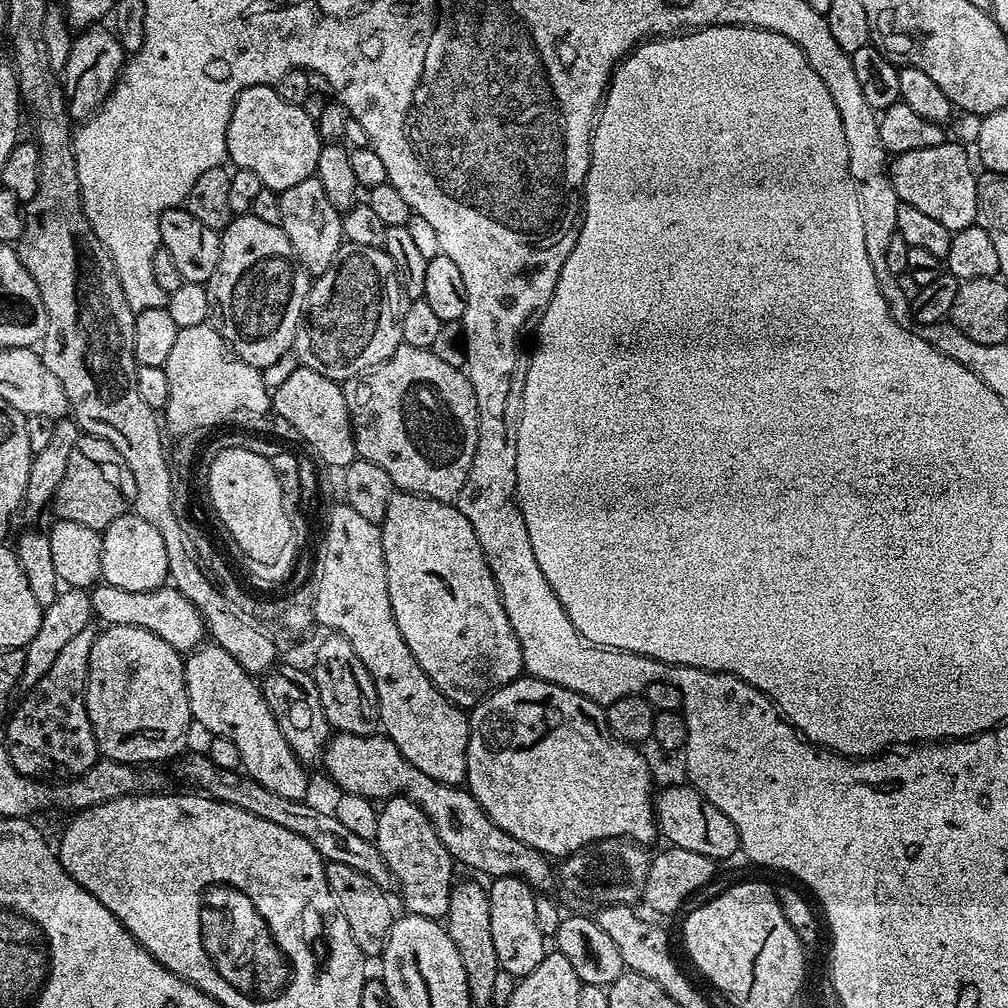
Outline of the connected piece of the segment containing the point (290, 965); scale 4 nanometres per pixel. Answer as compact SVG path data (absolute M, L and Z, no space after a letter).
M204 880L196 888L196 940L204 952L204 968L212 968L248 1004L276 1004L296 988L296 960L280 944L280 936L276 936L272 920L260 912L256 896L232 880Z

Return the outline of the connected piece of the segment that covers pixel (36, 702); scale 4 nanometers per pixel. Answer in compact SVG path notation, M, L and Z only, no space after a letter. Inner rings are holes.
M82 629L58 653L54 666L42 674L34 687L27 689L24 701L17 703L7 717L8 729L3 743L10 754L10 762L29 778L75 778L89 772L98 759L98 749L88 707L84 704L84 691L88 689L90 650L94 650L97 629Z

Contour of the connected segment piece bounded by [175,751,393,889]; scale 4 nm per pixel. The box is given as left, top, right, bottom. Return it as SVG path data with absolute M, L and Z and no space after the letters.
M203 751L192 752L178 760L175 761L177 776L186 783L193 784L197 793L238 806L258 818L266 818L278 826L286 826L286 830L294 830L299 836L305 836L327 863L342 862L342 866L351 866L352 869L366 874L366 878L374 878L379 888L387 889L393 883L390 870L375 843L366 838L358 838L358 834L353 834L346 826L342 826L342 822L338 822L331 811L308 812L307 803L282 798L282 794L266 790L266 786L262 786L243 771L214 766L214 762Z

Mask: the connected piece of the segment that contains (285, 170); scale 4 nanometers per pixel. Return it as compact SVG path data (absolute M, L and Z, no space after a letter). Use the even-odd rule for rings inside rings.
M273 85L250 86L238 94L230 114L230 126L226 130L228 160L234 162L236 168L254 170L263 187L279 194L285 192L290 186L298 186L298 182L313 179L318 166L321 143L320 130L313 116L306 114L303 106L291 104L280 97Z

